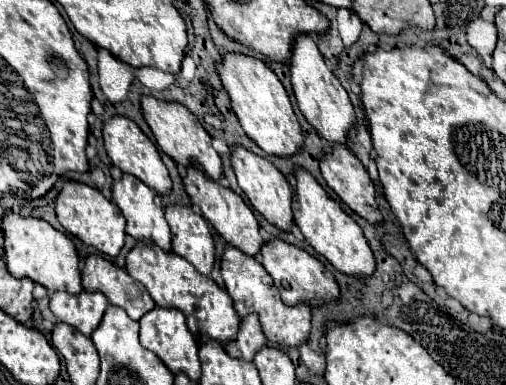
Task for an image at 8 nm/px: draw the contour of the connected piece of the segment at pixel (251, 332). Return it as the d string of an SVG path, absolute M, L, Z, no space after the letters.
M250 314L240 322L240 330L238 330L238 338L230 344L226 344L226 352L228 356L234 356L238 360L244 362L252 362L256 352L260 348L264 348L268 344L260 324L258 324L258 316Z

